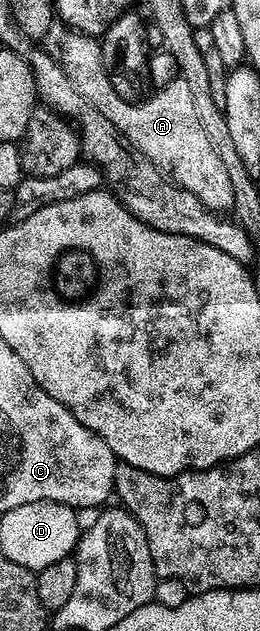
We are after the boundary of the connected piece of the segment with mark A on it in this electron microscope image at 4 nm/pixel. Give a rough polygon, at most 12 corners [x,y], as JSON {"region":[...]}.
{"region":[[67,32],[57,61],[85,100],[212,212],[233,187],[193,92],[115,91],[98,37]]}

